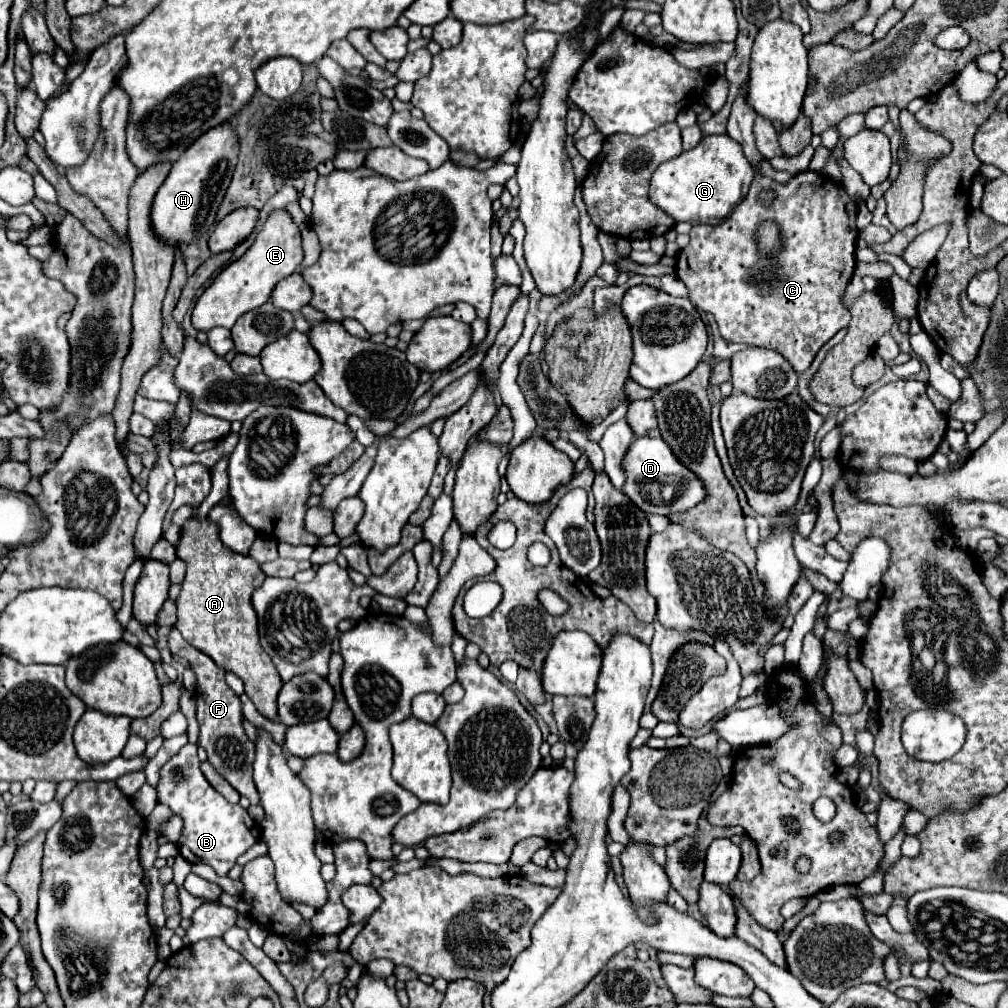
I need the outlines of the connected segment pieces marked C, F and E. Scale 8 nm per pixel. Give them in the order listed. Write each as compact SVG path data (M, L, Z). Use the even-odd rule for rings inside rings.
M802 171L798 173L796 177L792 177L786 185L780 185L768 177L760 177L760 179L754 179L752 185L750 185L750 191L748 195L744 197L744 201L734 209L734 213L720 225L694 225L692 231L690 231L690 243L680 251L678 255L678 263L676 263L676 275L686 283L688 291L690 291L690 301L694 307L706 311L706 313L712 313L716 323L718 323L718 329L720 329L720 335L726 339L726 341L732 341L732 343L746 343L746 345L754 345L754 347L764 347L764 349L774 349L778 353L782 353L782 357L786 357L786 361L790 361L790 365L802 373L810 367L814 355L818 353L818 349L828 341L832 339L840 329L844 329L850 321L850 313L842 307L842 293L854 273L854 249L856 249L856 239L858 239L858 229L856 229L856 201L850 199L846 195L846 191L842 189L840 183L832 181L830 177L824 177L822 173L814 173L814 171ZM762 191L772 191L774 197L772 197L772 203L764 205L762 199L760 199L760 193ZM766 219L772 219L776 221L780 227L782 227L782 233L786 237L786 247L782 253L778 253L774 259L760 259L758 253L756 253L756 243L754 243L754 229L758 223L766 221Z
M172 629L172 633L168 635L168 645L170 651L178 657L184 657L192 663L192 671L198 679L198 687L196 687L196 719L200 725L200 737L198 737L198 745L206 749L208 753L208 763L244 797L248 797L248 801L252 805L260 803L256 785L252 781L252 763L254 763L254 745L248 739L248 735L244 733L242 721L244 721L244 713L242 713L242 703L240 699L234 695L234 691L226 685L224 681L224 671L204 653L200 653L198 649L194 649L190 643L184 641L184 637L180 635L180 631Z
M286 209L272 211L262 231L256 235L252 247L240 259L222 269L212 281L212 285L200 295L192 311L192 325L200 331L210 331L212 327L218 325L230 329L240 315L264 305L270 299L270 293L276 287L276 283L292 275L296 267L302 263L302 259L304 249L298 225L294 223L294 219Z

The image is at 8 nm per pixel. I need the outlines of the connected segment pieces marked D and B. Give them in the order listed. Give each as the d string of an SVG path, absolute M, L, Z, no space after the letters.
M640 437L634 439L626 459L624 459L624 469L626 469L626 485L624 493L644 511L644 513L658 513L658 515L668 515L668 513L682 513L686 509L692 509L694 505L706 501L706 487L686 465L682 465L678 459L674 459L672 449L666 445L662 439L652 439L652 437Z
M186 743L176 755L172 755L160 769L160 781L156 785L158 803L168 805L182 817L184 827L178 839L180 855L194 863L210 865L218 875L226 875L236 859L244 855L254 843L260 841L260 825L240 805L230 805L204 777L198 759L198 745Z

